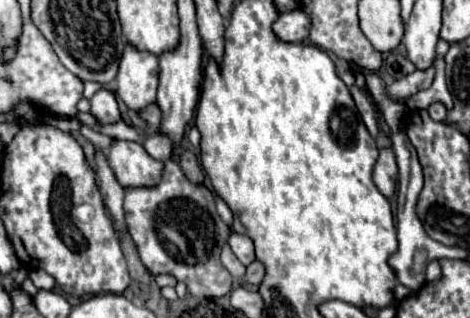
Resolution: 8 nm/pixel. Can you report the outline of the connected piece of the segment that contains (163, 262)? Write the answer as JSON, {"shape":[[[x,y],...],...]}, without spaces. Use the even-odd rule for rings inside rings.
{"shape":[[[172,159],[164,161],[164,171],[154,187],[126,187],[124,197],[126,225],[132,235],[140,259],[152,275],[172,275],[186,283],[188,293],[198,299],[214,299],[232,291],[232,275],[220,263],[220,249],[230,237],[230,227],[220,219],[214,207],[214,197],[204,183],[192,183]],[[166,227],[176,227],[184,237],[182,249],[166,235]]]}

